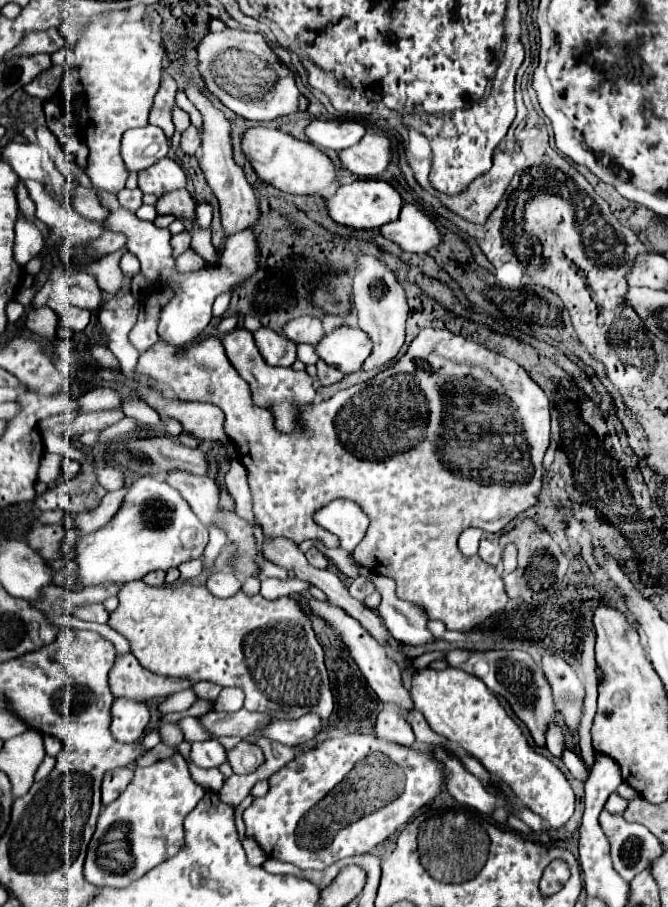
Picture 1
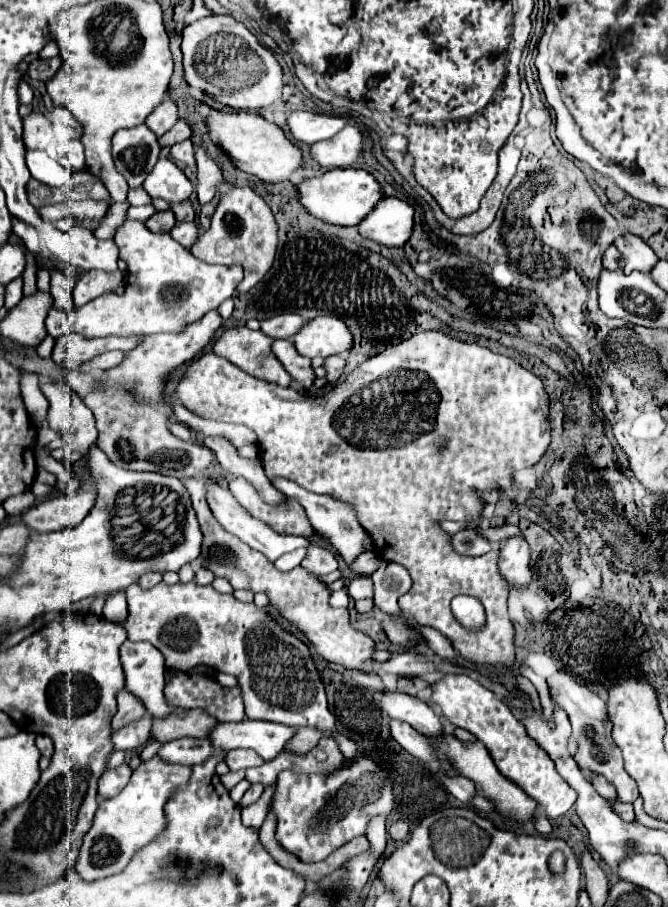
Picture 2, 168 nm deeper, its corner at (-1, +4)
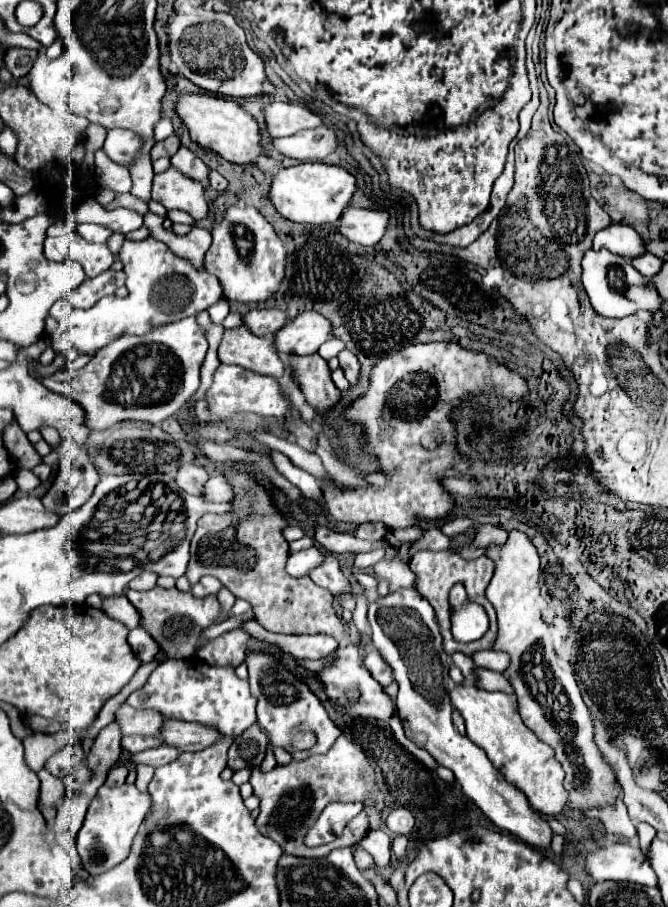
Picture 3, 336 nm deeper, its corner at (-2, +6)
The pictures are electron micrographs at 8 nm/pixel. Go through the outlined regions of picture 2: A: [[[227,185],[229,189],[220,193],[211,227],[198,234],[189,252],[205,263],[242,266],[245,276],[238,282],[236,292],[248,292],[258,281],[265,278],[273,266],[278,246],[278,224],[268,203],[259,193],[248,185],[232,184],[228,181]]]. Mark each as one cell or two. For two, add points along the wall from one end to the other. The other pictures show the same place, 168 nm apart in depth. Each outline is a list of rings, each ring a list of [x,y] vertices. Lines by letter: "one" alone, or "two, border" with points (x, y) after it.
A: one

